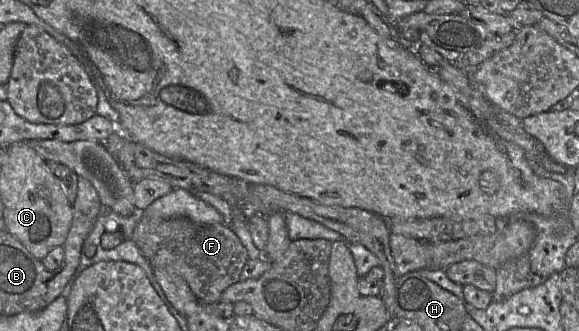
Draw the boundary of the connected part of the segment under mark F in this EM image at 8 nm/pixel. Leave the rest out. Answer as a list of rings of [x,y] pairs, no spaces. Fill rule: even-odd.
[[[139,213],[132,241],[153,268],[175,273],[186,282],[201,304],[213,306],[230,285],[240,281],[241,271],[250,259],[239,237],[229,225],[197,224],[188,218],[162,218]]]

